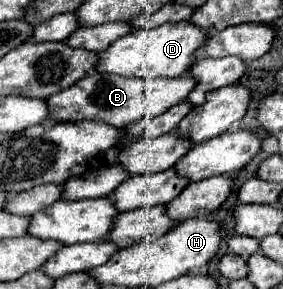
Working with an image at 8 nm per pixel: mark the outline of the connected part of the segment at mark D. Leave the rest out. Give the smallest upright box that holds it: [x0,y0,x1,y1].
[96,21,208,77]

